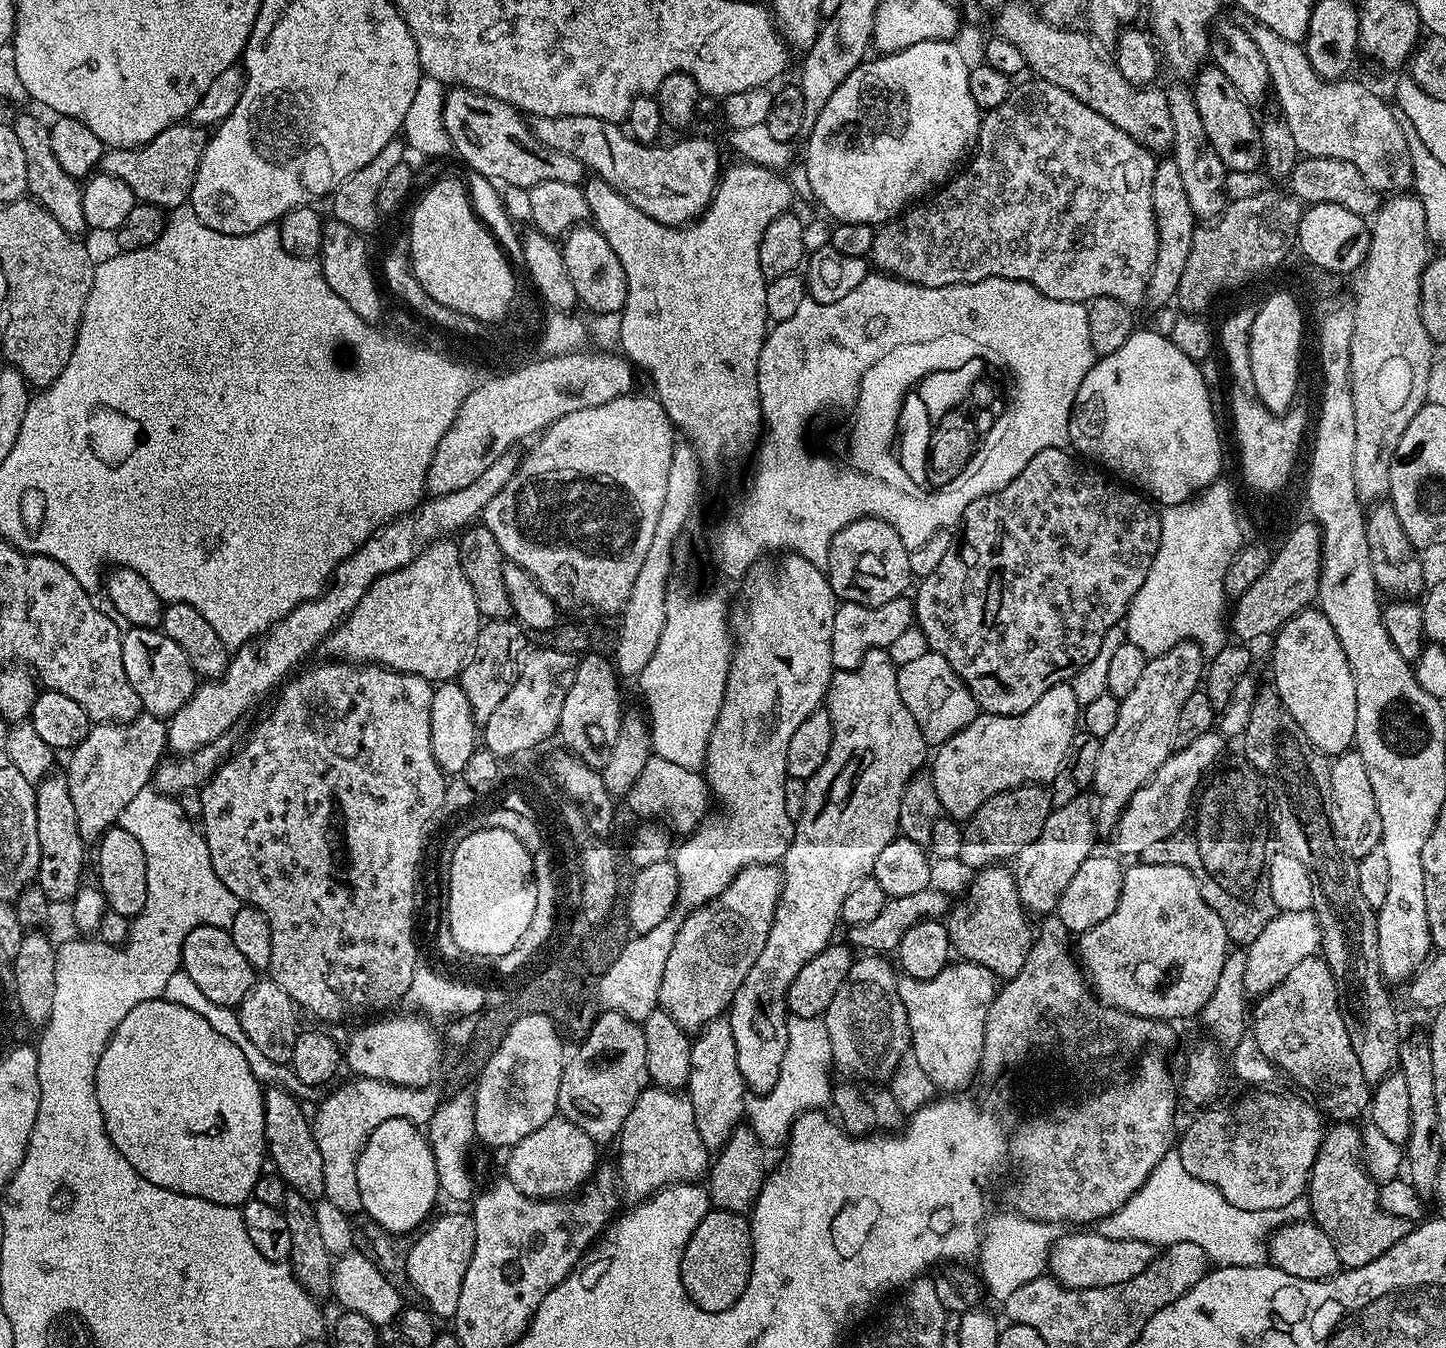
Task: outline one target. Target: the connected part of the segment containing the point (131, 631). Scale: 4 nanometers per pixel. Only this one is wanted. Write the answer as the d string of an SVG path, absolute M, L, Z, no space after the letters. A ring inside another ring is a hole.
M129 627L122 642L122 666L126 666L126 678L130 678L134 694L138 694L141 709L150 716L171 717L186 705L198 685L190 658L163 630Z

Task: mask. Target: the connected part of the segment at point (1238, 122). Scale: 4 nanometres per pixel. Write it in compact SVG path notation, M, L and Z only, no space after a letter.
M1205 66L1196 73L1190 91L1198 106L1198 118L1202 118L1202 127L1206 129L1206 138L1210 138L1210 146L1222 158L1224 167L1229 173L1252 172L1264 162L1264 151L1260 141L1260 125L1257 117L1252 117L1253 109L1240 97L1238 90L1215 66Z

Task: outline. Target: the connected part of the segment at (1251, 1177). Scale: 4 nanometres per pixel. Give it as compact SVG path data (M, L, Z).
M1248 1090L1229 1108L1209 1107L1178 1136L1185 1170L1217 1188L1238 1210L1287 1209L1290 1202L1301 1199L1326 1131L1321 1113L1312 1104L1268 1091L1272 1090Z

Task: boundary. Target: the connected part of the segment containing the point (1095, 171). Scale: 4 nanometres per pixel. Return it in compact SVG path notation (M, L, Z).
M1028 78L1025 84L1017 83L1013 87L1012 93L1008 95L1006 102L1002 102L1002 106L994 106L994 110L983 113L978 143L975 145L974 155L967 161L968 169L966 164L963 170L957 171L943 187L933 191L923 202L909 207L903 214L876 228L874 246L870 253L871 263L875 267L877 264L880 267L877 269L881 273L895 276L897 280L905 280L911 284L924 284L928 288L941 288L951 284L973 284L993 276L1027 280L1030 286L1046 294L1046 298L1058 298L1062 302L1084 304L1099 296L1109 296L1118 298L1118 302L1129 306L1137 306L1136 304L1140 303L1143 305L1148 291L1148 279L1158 250L1152 197L1156 161L1157 157L1142 147L1137 140L1130 138L1130 134L1118 130L1114 122L1106 122L1106 118L1102 118L1098 110L1090 110L1088 104L1074 98L1074 94L1062 90L1062 86L1039 78Z

